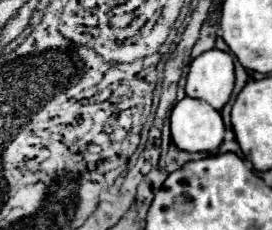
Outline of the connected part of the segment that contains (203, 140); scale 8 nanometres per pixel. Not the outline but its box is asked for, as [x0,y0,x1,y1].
[170,97,224,155]

